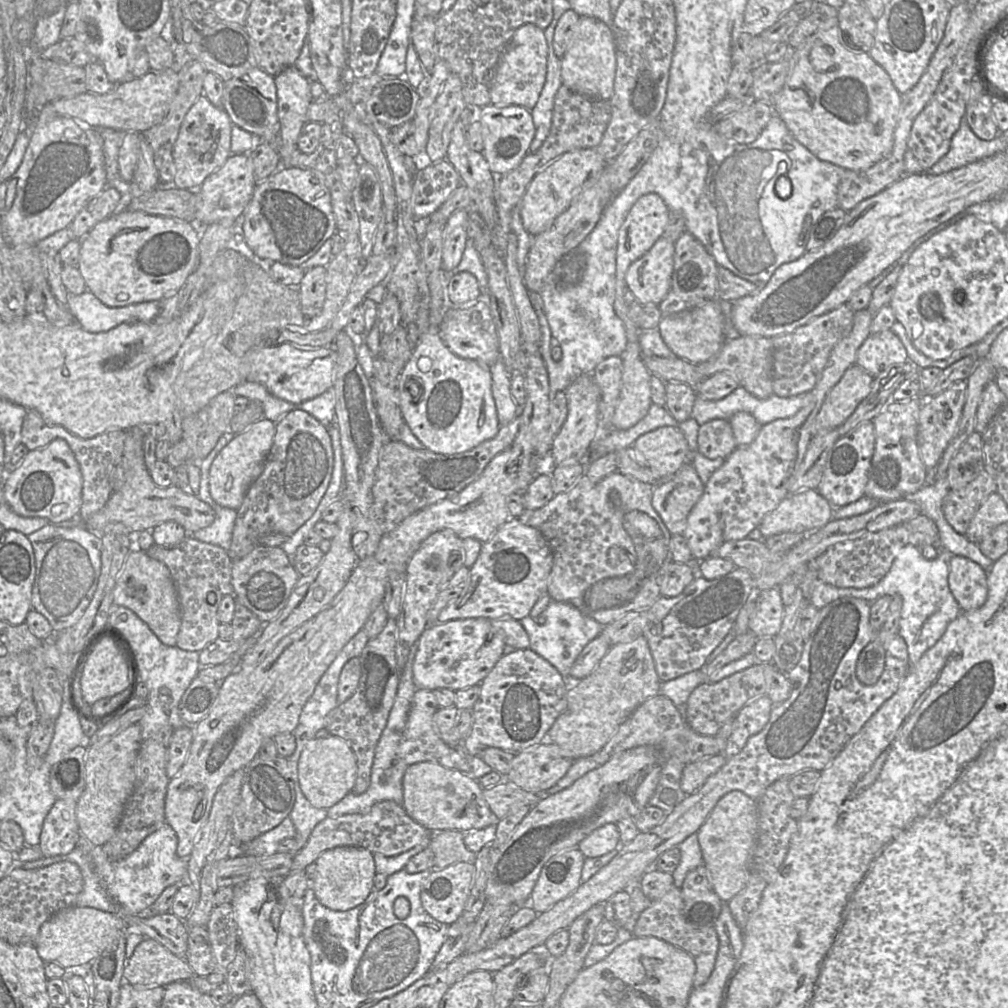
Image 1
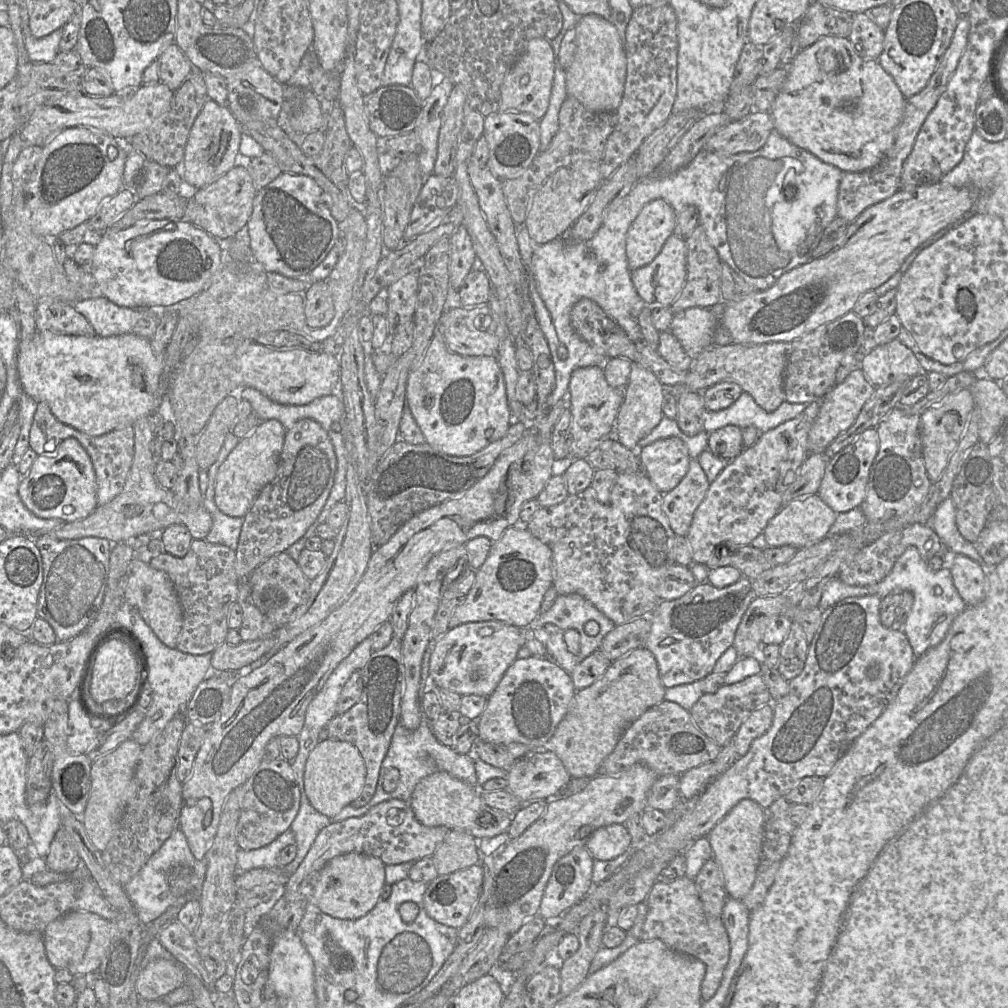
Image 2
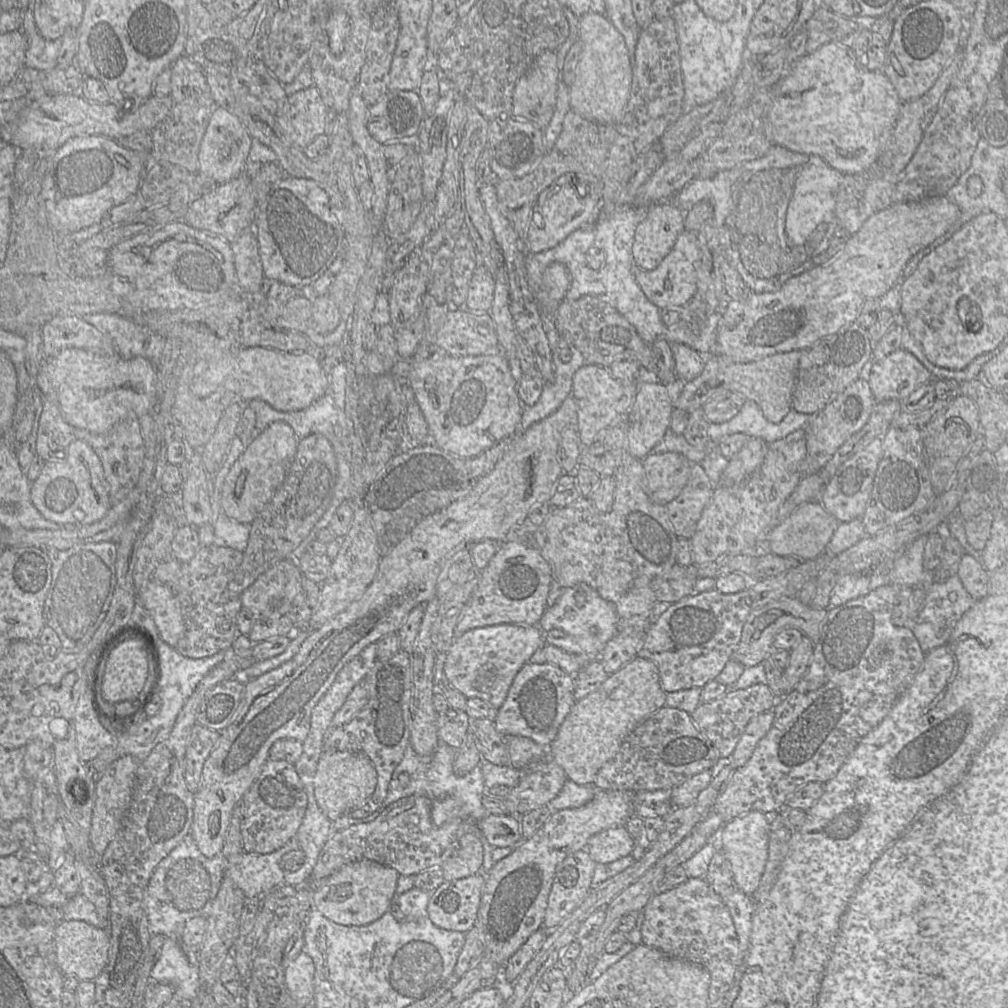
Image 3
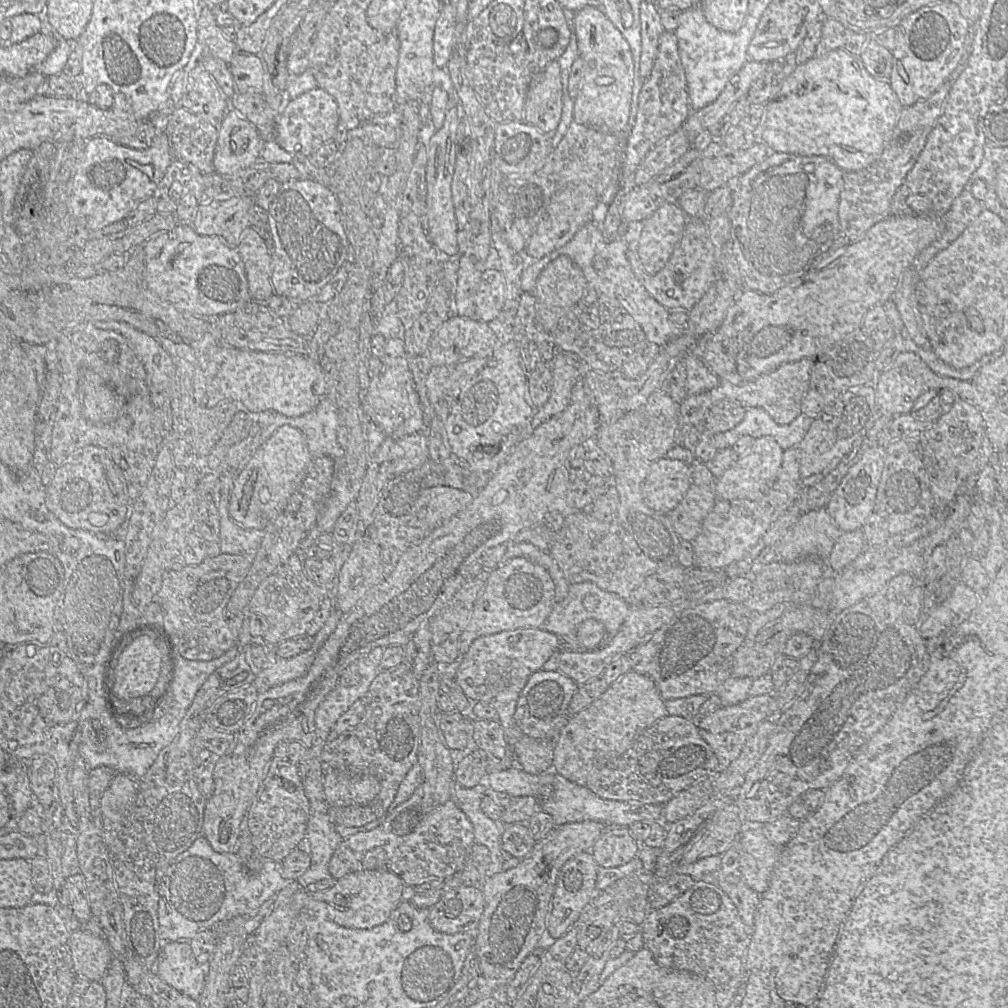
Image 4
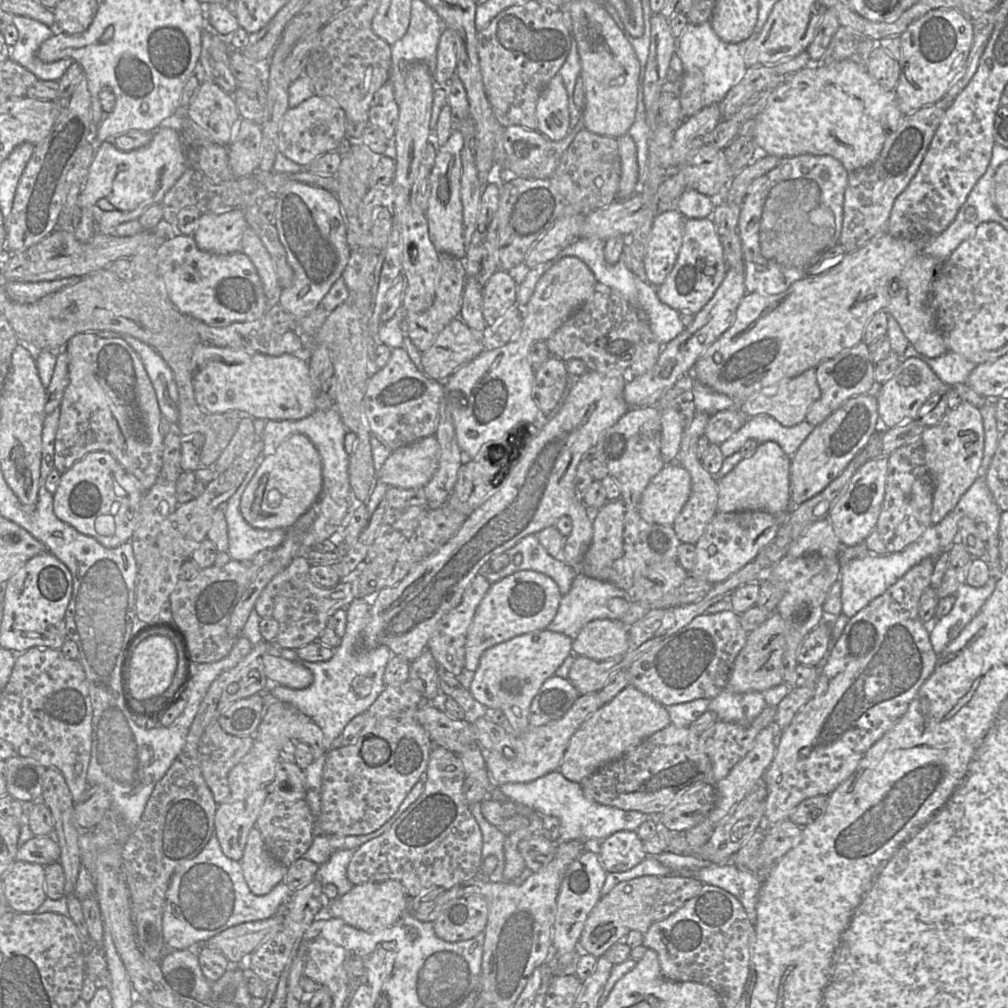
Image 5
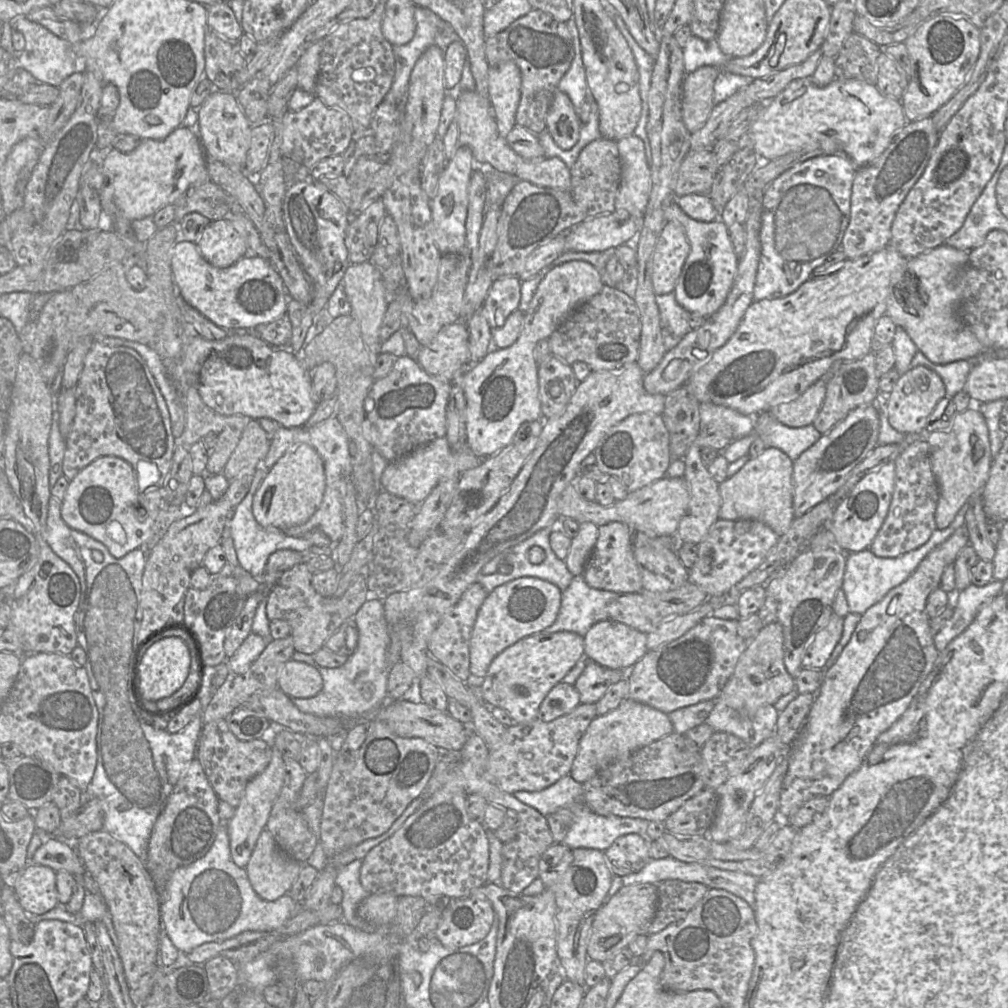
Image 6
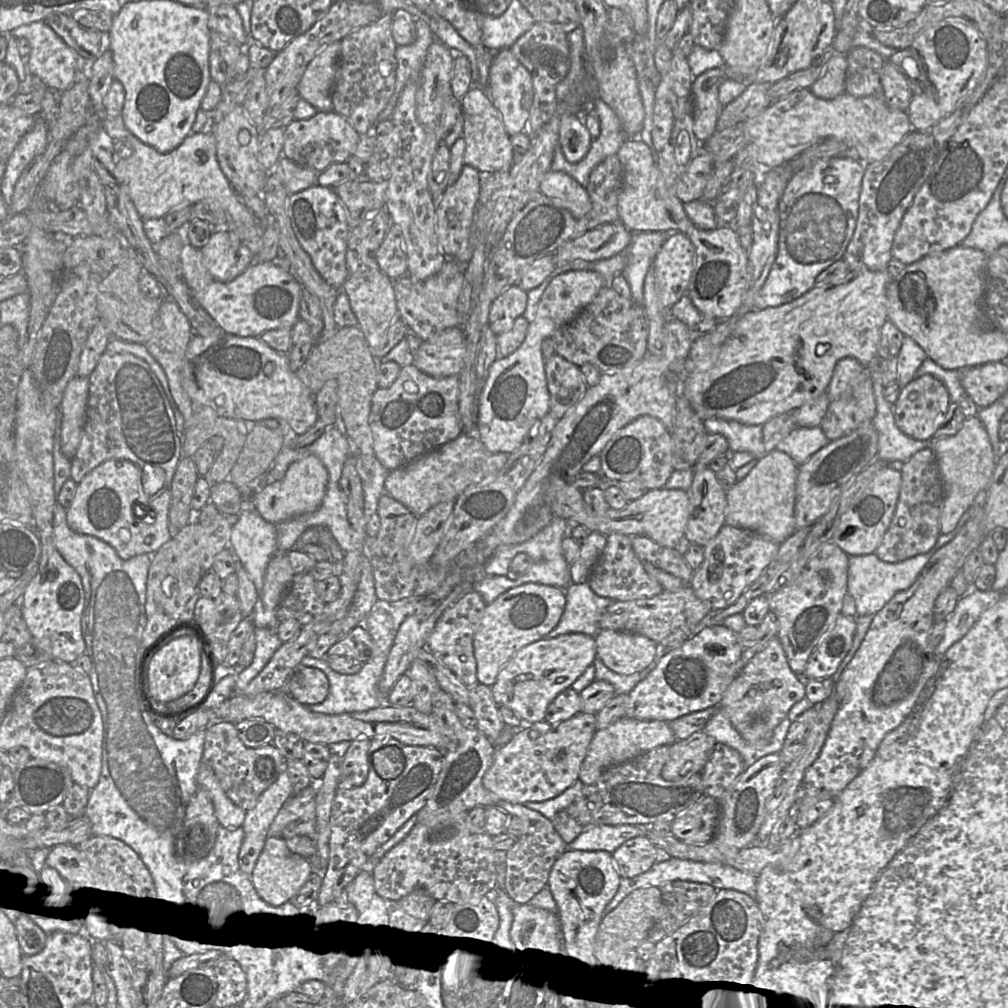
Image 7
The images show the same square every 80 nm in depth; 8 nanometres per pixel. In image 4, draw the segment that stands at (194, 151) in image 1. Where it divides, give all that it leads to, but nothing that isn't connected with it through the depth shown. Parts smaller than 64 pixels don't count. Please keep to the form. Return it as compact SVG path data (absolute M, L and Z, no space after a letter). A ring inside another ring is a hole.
M229 109L218 124L214 154L215 173L236 176L259 160L264 140L256 127Z

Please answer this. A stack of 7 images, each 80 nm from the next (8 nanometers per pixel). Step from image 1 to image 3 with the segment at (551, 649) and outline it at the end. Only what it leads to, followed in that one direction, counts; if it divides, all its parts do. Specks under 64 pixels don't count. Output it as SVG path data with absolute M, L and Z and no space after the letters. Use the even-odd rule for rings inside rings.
M579 584L563 588L561 596L552 607L546 609L537 625L544 634L547 644L553 645L565 652L580 654L589 661L599 659L607 642L620 630L620 619L614 605L603 599L598 592L588 584ZM583 593L586 602L578 606L576 594ZM591 627L597 628L595 635L591 634Z

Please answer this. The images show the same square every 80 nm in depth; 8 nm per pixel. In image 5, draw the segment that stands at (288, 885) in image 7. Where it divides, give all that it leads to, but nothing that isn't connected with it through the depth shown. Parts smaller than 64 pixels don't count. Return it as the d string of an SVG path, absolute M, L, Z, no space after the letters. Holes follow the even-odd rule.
M255 827L249 832L240 862L249 889L258 896L269 893L284 881L287 873L287 867L268 852L260 831Z

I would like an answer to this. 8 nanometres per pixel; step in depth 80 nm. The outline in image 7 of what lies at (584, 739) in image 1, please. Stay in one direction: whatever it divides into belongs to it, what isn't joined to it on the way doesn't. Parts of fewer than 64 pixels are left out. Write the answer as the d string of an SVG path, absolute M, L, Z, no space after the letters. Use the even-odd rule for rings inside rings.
M620 718L608 727L595 731L586 757L581 764L578 780L584 785L593 784L607 768L631 760L656 747L671 744L675 740L676 737L668 722Z

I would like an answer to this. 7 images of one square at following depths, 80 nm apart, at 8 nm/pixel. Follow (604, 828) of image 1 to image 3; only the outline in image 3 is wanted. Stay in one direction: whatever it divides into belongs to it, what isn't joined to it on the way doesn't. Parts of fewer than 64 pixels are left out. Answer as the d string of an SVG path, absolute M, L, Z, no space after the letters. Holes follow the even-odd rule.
M625 826L603 830L592 836L586 850L595 863L607 864L631 855L636 841Z

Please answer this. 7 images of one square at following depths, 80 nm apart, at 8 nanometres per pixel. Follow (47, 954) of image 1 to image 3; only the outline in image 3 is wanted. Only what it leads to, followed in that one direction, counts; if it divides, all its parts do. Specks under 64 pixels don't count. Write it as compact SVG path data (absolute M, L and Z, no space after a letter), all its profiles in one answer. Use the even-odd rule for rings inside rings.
M62 920L55 928L57 964L64 975L94 981L106 968L110 938L107 930L81 920Z

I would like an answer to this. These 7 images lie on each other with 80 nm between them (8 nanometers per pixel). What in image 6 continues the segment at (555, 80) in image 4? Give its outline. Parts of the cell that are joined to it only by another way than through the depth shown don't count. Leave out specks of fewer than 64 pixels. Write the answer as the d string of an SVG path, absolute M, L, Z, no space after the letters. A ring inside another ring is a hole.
M557 89L546 118L546 131L561 149L570 150L579 140L581 127L571 100Z

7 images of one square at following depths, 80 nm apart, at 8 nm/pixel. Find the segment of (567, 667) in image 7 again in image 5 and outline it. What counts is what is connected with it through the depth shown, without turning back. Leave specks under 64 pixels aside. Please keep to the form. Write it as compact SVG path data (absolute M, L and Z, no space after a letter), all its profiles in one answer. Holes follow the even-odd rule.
M545 629L499 643L481 655L469 691L480 706L501 710L508 720L510 731L520 735L529 728L531 702L542 684L555 675L568 656L574 655L572 643L570 637Z

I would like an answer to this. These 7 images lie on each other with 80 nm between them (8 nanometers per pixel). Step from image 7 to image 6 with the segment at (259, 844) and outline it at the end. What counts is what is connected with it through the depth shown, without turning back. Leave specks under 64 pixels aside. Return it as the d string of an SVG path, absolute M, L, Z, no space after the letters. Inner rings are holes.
M270 743L270 745L272 747L272 757L269 764L260 774L247 783L241 801L235 808L234 816L224 823L229 835L231 858L237 866L244 869L261 832L266 829L272 806L284 784L284 759L274 744Z

